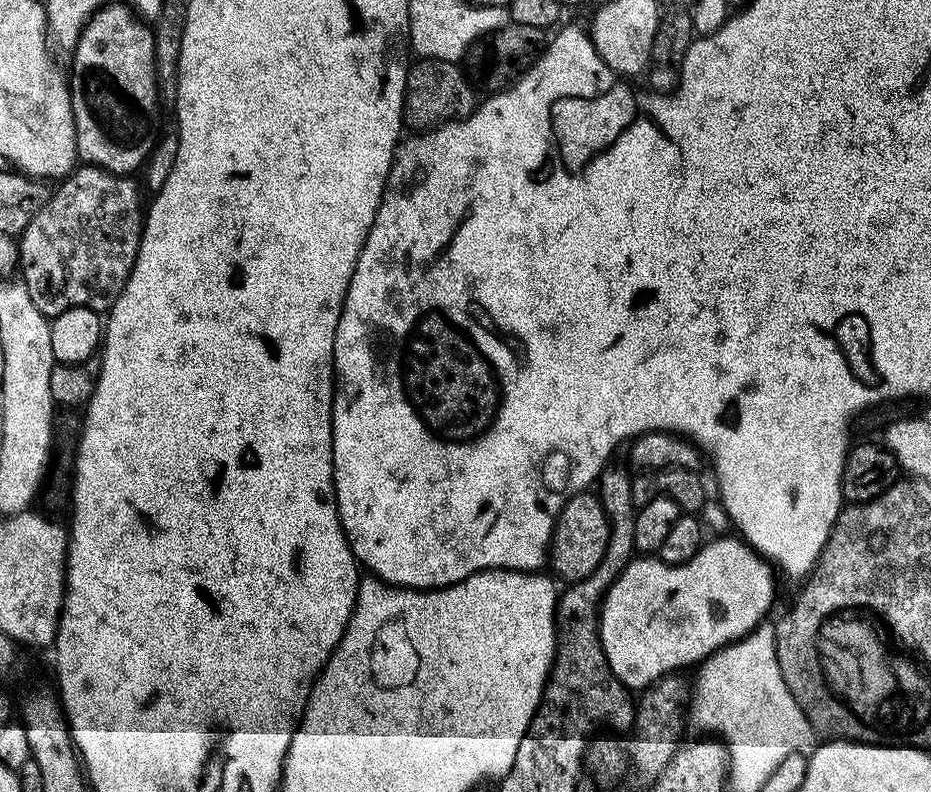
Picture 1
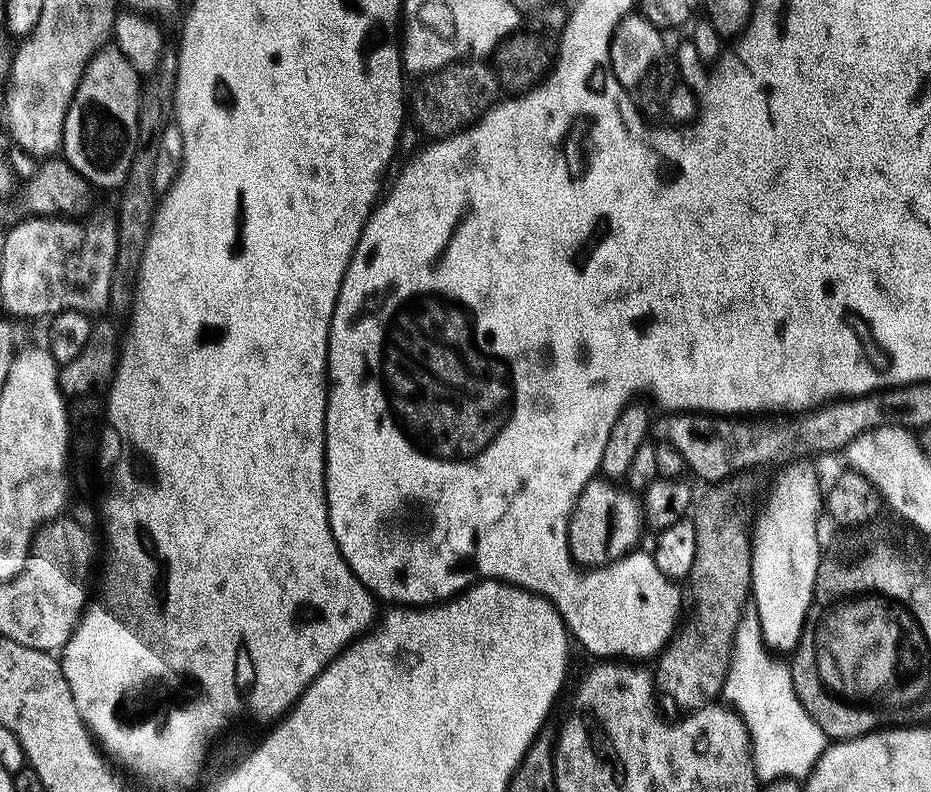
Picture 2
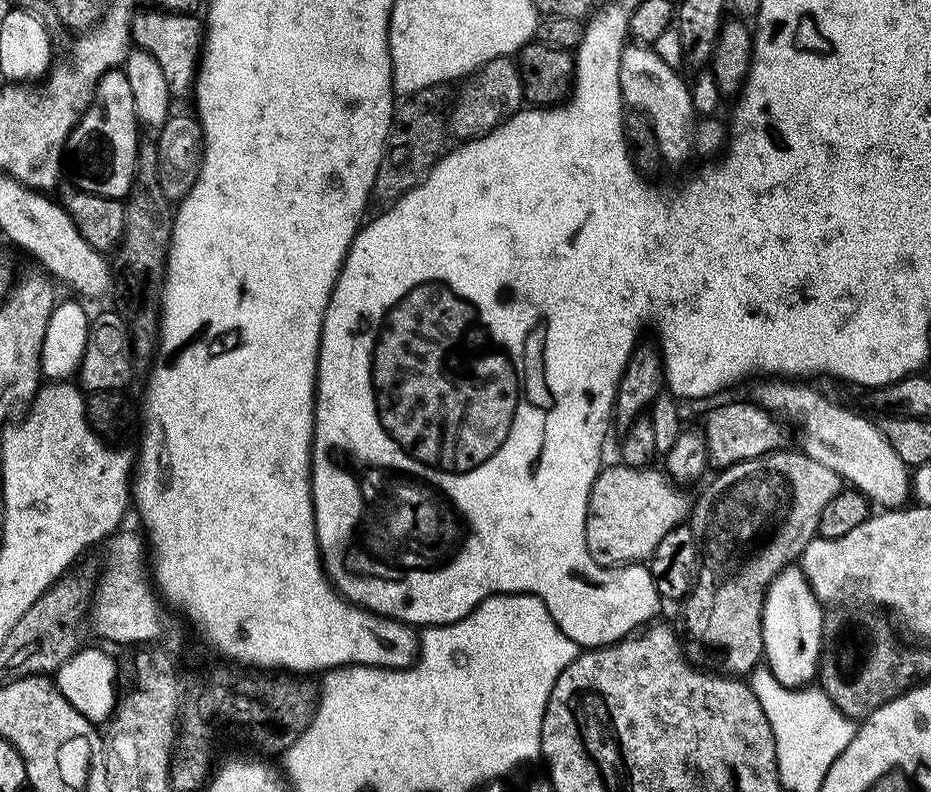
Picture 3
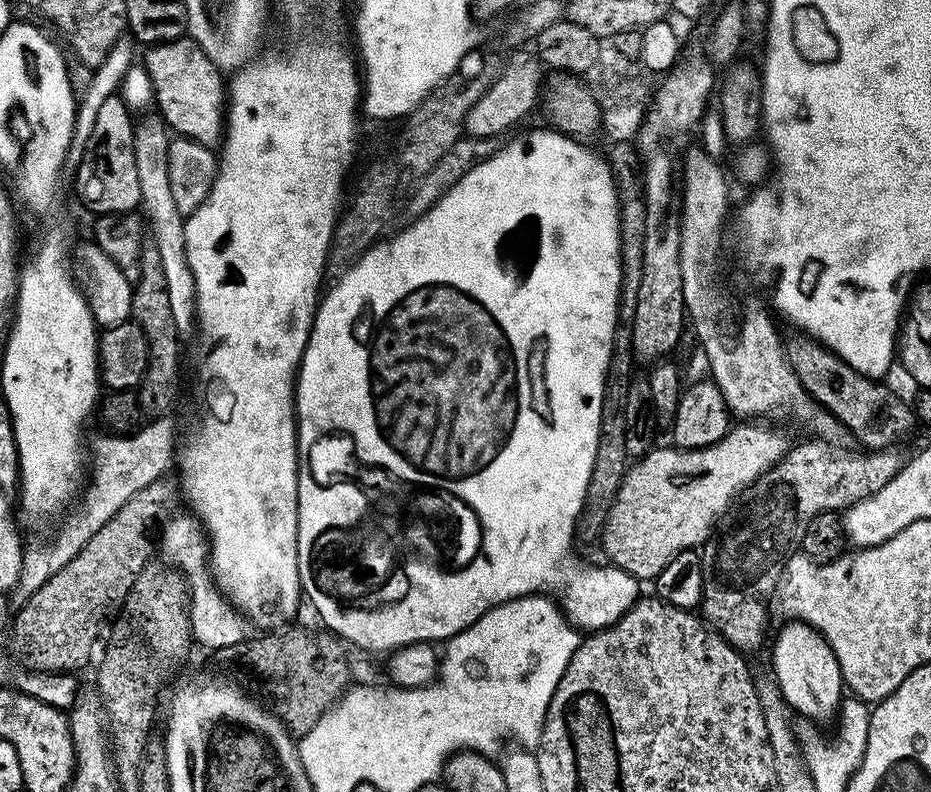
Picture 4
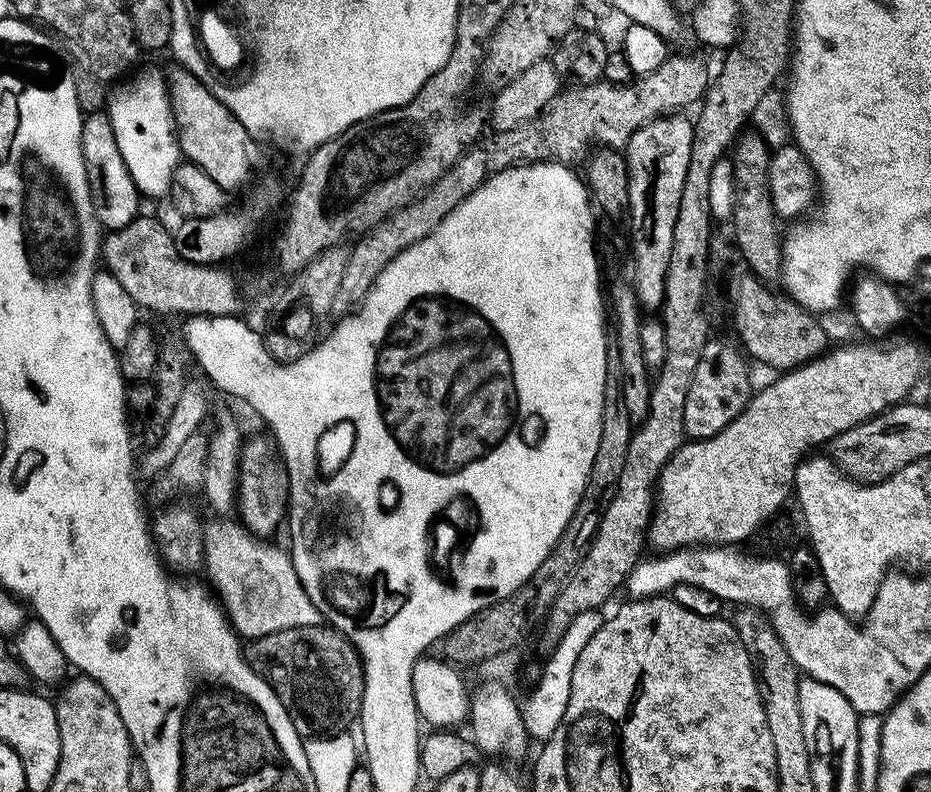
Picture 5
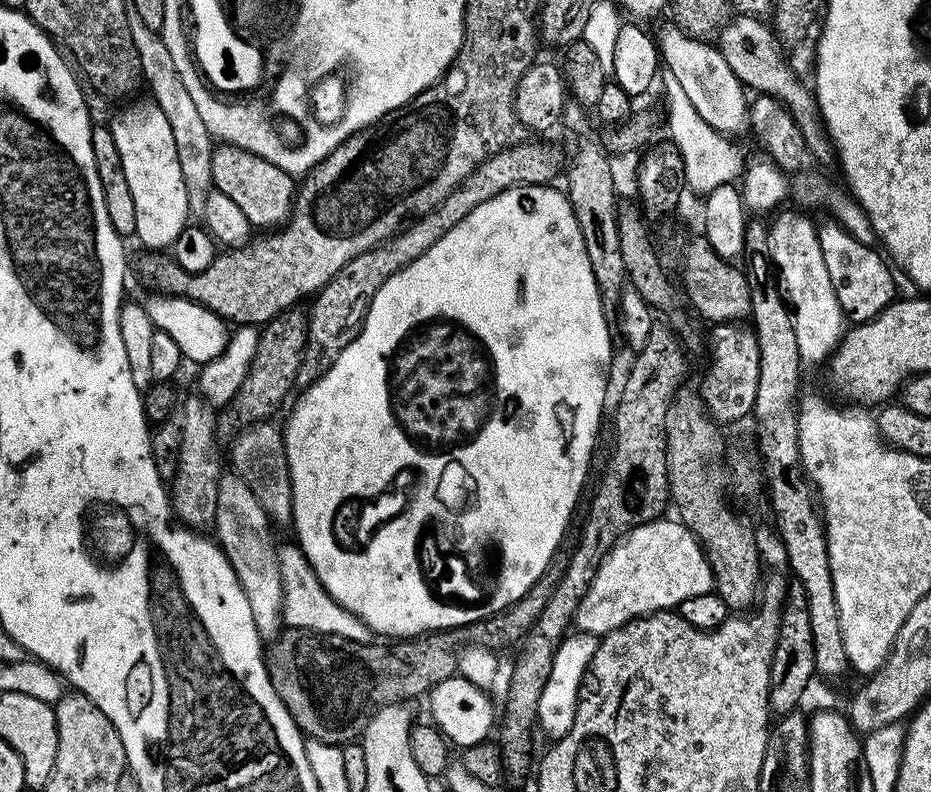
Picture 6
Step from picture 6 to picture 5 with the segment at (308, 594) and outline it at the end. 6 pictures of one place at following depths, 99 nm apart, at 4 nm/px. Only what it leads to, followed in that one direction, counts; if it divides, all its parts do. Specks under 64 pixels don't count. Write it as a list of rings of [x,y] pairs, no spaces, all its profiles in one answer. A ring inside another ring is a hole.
[[[212,518],[212,521],[208,521],[201,525],[201,536],[203,538],[203,552],[204,552],[204,562],[202,565],[203,572],[206,572],[207,578],[214,583],[212,585],[213,591],[217,594],[217,597],[222,601],[222,607],[235,631],[239,633],[241,637],[247,638],[248,640],[256,640],[260,636],[265,636],[266,634],[274,634],[278,630],[286,630],[287,628],[305,628],[311,624],[321,623],[322,617],[318,609],[314,606],[314,602],[310,602],[310,598],[306,594],[306,590],[302,590],[302,582],[298,582],[298,574],[294,570],[294,562],[292,561],[291,555],[287,551],[284,552],[280,548],[275,548],[274,545],[268,544],[272,542],[261,542],[255,535],[249,534],[247,531],[242,530],[239,523],[236,524],[226,524],[230,522],[225,522],[220,518]]]

